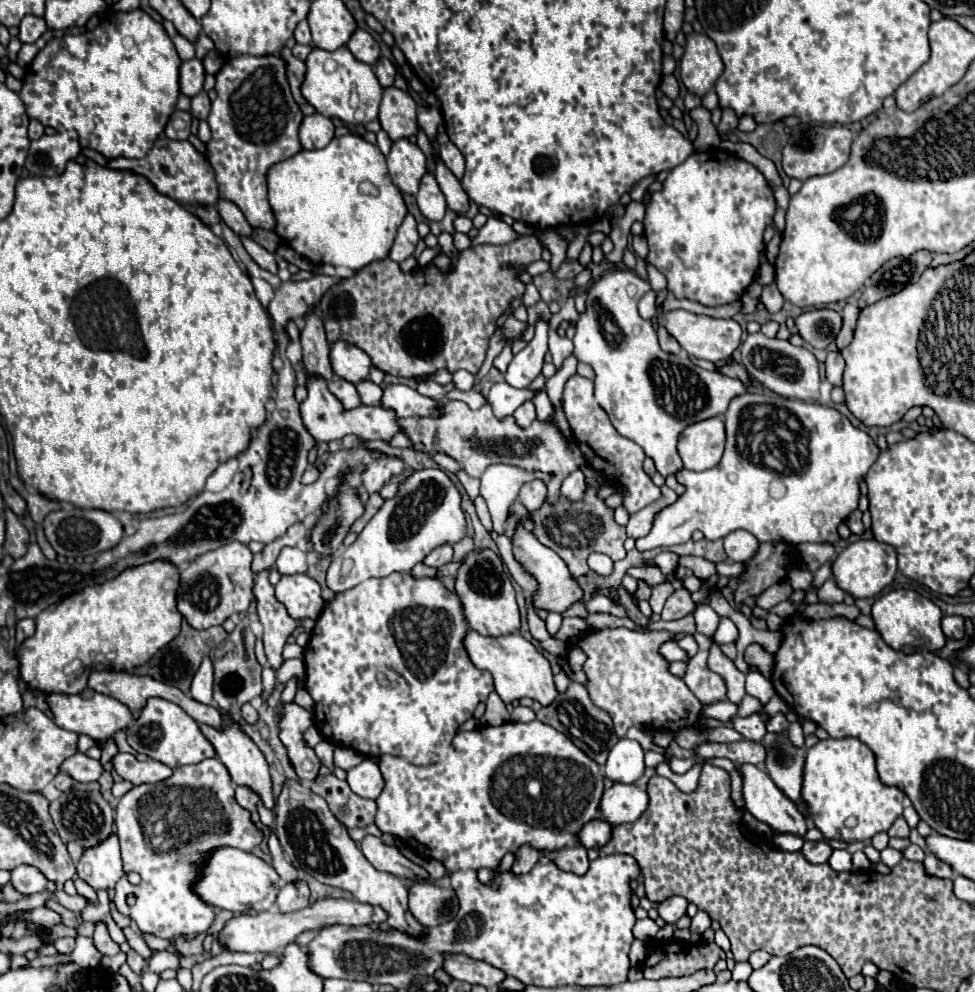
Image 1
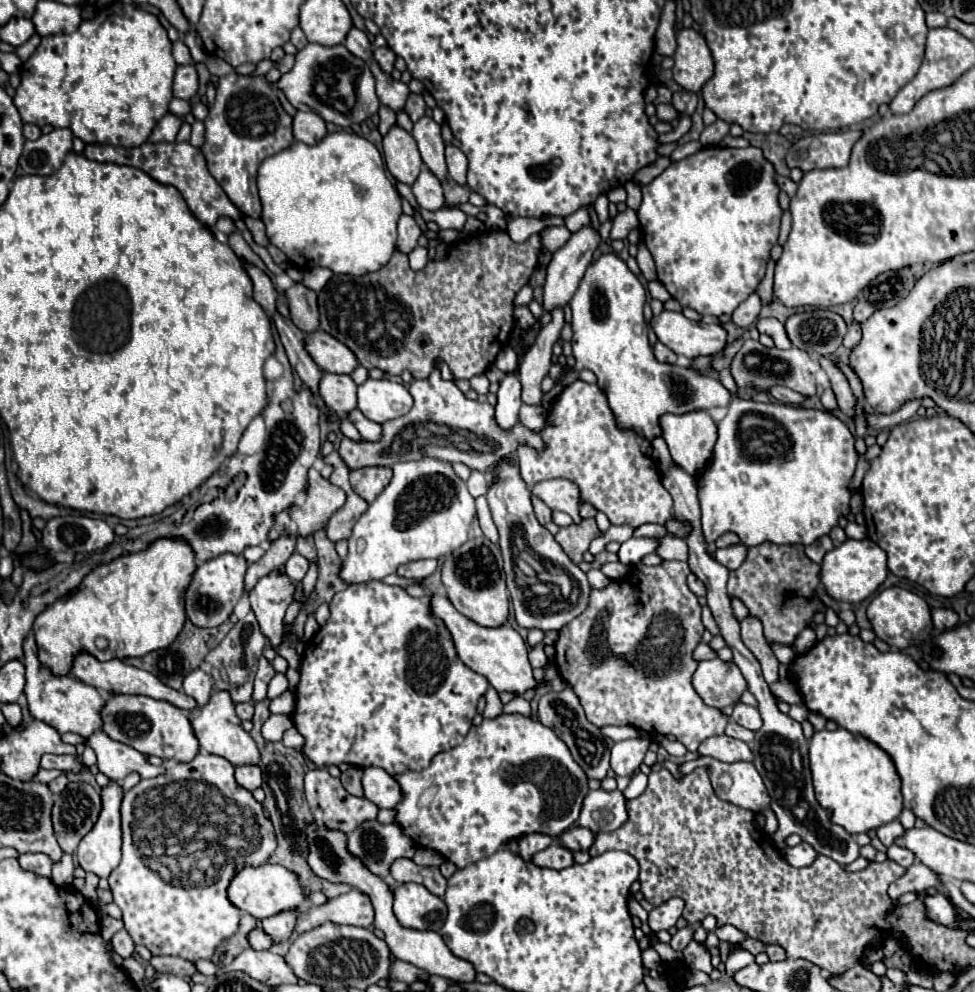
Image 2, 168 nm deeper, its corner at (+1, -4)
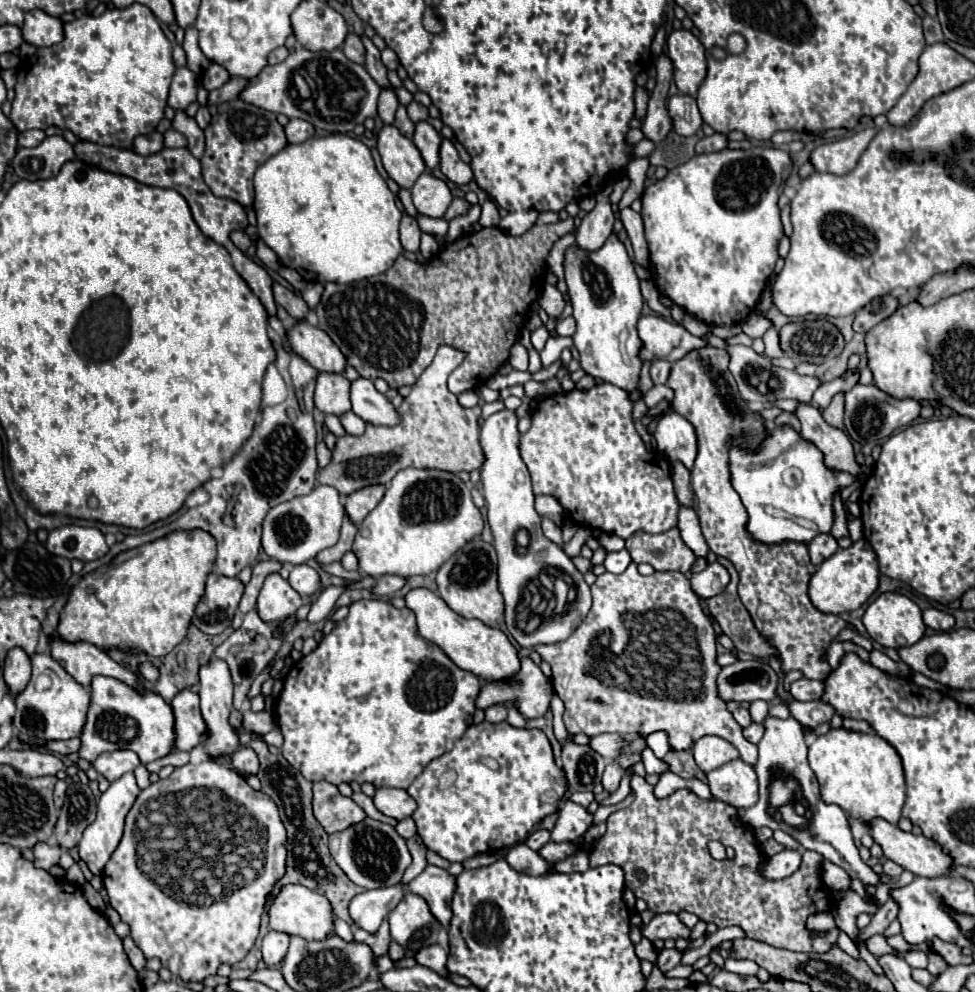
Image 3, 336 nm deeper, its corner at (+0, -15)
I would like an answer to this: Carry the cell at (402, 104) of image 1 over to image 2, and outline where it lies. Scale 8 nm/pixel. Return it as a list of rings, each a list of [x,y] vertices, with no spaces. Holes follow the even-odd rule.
[[[371,64],[371,72],[377,80],[377,96],[379,96],[381,104],[387,106],[389,110],[393,110],[395,114],[399,114],[405,108],[405,102],[409,96],[407,84],[403,84],[401,80],[393,80],[391,76],[383,74],[377,64]]]

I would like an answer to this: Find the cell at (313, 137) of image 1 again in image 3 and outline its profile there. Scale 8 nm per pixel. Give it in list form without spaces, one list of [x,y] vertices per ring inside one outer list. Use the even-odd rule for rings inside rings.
[[[290,119],[284,131],[286,131],[288,143],[304,143],[314,135],[314,127],[304,119]]]

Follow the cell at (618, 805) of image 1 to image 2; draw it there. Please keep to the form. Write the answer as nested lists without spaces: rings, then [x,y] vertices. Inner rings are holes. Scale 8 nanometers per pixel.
[[[601,788],[591,790],[583,800],[583,810],[577,824],[589,828],[595,834],[613,832],[621,828],[621,824],[625,824],[625,820],[629,818],[625,804],[627,798],[619,790],[613,792],[605,792]]]

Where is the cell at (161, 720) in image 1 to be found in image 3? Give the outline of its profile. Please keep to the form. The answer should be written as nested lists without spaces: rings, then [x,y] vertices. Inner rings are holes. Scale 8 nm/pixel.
[[[94,675],[90,681],[90,707],[88,707],[88,715],[86,715],[86,723],[82,727],[80,733],[80,749],[78,755],[86,761],[94,761],[100,753],[104,751],[114,751],[114,749],[132,749],[138,757],[140,763],[146,765],[154,759],[160,759],[168,753],[174,751],[174,713],[170,709],[170,705],[154,691],[144,691],[140,693],[138,689],[114,679],[114,677],[104,677],[104,675]]]

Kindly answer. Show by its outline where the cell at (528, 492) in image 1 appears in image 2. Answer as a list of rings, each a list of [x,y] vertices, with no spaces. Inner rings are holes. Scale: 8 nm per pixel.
[[[531,496],[531,502],[533,502],[533,510],[535,510],[535,516],[541,524],[547,524],[551,522],[551,508],[547,504],[541,504],[541,500],[537,500],[537,496]]]

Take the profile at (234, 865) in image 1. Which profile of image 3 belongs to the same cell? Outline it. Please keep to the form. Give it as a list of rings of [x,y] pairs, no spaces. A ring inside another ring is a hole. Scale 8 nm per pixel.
[[[286,885],[270,909],[270,929],[284,931],[288,935],[300,935],[304,939],[326,939],[334,935],[334,913],[330,901],[302,885]]]

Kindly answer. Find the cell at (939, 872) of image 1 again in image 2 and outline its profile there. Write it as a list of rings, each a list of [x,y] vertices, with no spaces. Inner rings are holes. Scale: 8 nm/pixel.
[[[915,862],[913,866],[907,868],[907,874],[901,876],[897,882],[893,882],[889,886],[889,896],[891,898],[899,898],[905,892],[911,890],[925,890],[931,886],[941,884],[941,876],[937,876],[931,868],[925,868],[925,864]]]

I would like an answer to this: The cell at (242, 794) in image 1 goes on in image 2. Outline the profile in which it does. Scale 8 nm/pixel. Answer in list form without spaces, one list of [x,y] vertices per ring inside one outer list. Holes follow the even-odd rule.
[[[239,766],[235,768],[235,780],[241,788],[253,792],[261,788],[261,770],[259,766]]]

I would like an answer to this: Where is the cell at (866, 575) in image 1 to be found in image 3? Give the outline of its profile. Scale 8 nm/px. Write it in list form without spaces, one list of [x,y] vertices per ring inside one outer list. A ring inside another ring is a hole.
[[[860,539],[852,543],[848,549],[838,549],[830,559],[818,565],[816,573],[810,577],[808,583],[808,597],[812,605],[822,613],[832,613],[832,615],[850,613],[862,607],[870,599],[870,595],[878,589],[878,577],[880,571],[876,555],[870,543],[866,543],[866,539]]]

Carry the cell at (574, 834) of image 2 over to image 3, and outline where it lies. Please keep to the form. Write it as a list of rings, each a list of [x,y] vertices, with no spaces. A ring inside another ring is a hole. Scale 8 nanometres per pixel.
[[[546,843],[542,847],[542,851],[538,851],[538,855],[542,859],[546,859],[548,863],[556,863],[560,859],[566,859],[568,855],[572,855],[578,847],[572,843]]]

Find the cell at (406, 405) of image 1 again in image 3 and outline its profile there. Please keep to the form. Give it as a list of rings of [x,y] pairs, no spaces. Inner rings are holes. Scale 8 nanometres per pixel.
[[[358,377],[352,381],[350,401],[352,411],[372,425],[396,425],[400,421],[396,407],[386,399],[386,395],[374,389],[374,383],[370,379]]]

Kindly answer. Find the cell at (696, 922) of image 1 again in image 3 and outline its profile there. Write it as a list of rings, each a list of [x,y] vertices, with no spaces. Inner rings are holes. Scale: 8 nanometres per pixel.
[[[662,949],[660,953],[658,953],[658,963],[656,963],[656,967],[662,971],[662,973],[666,973],[666,971],[670,971],[670,969],[674,969],[678,963],[680,963],[680,957],[682,957],[682,953],[680,951],[676,951],[676,949]]]

